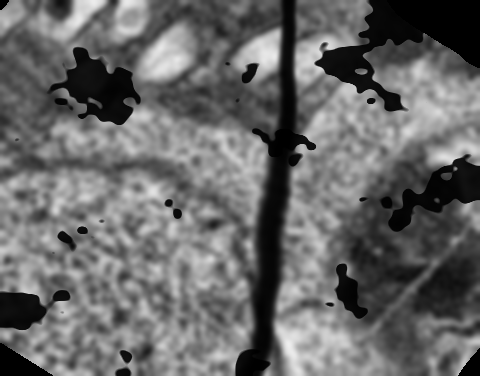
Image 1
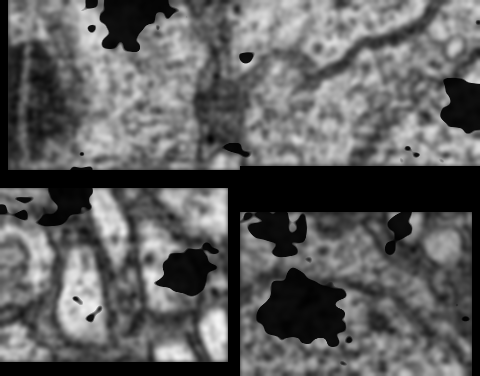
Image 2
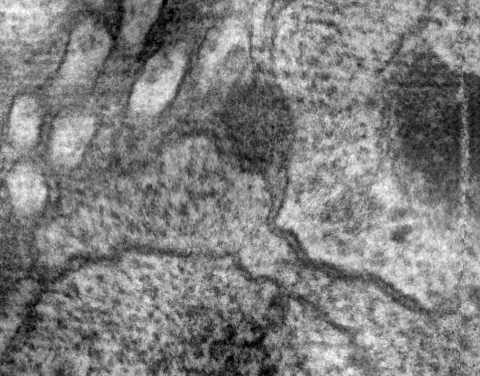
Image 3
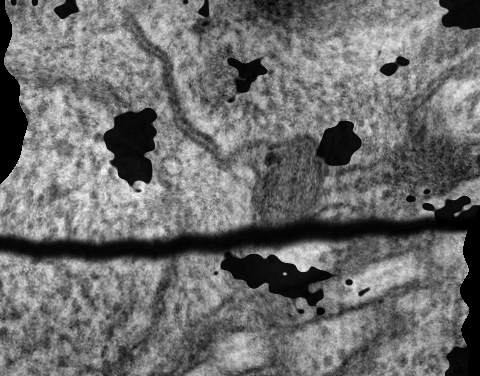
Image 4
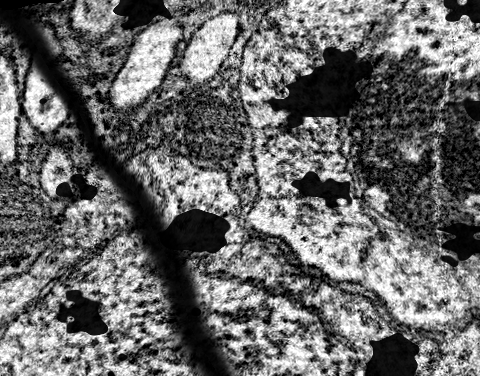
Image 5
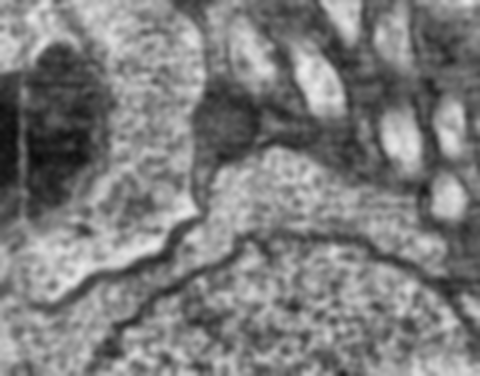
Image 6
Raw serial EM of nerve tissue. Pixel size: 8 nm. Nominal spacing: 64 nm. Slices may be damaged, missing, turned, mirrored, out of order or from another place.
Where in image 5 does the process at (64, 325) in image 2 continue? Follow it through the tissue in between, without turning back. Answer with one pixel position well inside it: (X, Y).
(141, 76)

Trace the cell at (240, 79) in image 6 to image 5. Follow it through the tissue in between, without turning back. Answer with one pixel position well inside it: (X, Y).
(208, 47)

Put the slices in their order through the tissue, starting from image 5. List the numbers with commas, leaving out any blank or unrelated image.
5, 1, 6, 3, 4, 2

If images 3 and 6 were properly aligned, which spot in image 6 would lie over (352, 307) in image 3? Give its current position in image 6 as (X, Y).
(119, 301)

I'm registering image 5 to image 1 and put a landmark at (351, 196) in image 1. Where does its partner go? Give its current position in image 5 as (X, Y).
(336, 135)

